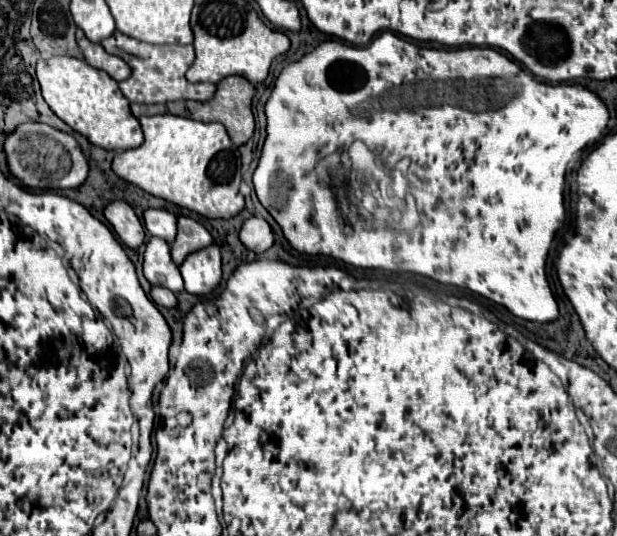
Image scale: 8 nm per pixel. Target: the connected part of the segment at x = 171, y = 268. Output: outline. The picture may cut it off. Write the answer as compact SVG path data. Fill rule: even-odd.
M151 237L151 241L147 243L143 273L151 285L163 285L173 293L183 291L181 273L171 259L171 247L163 239Z

